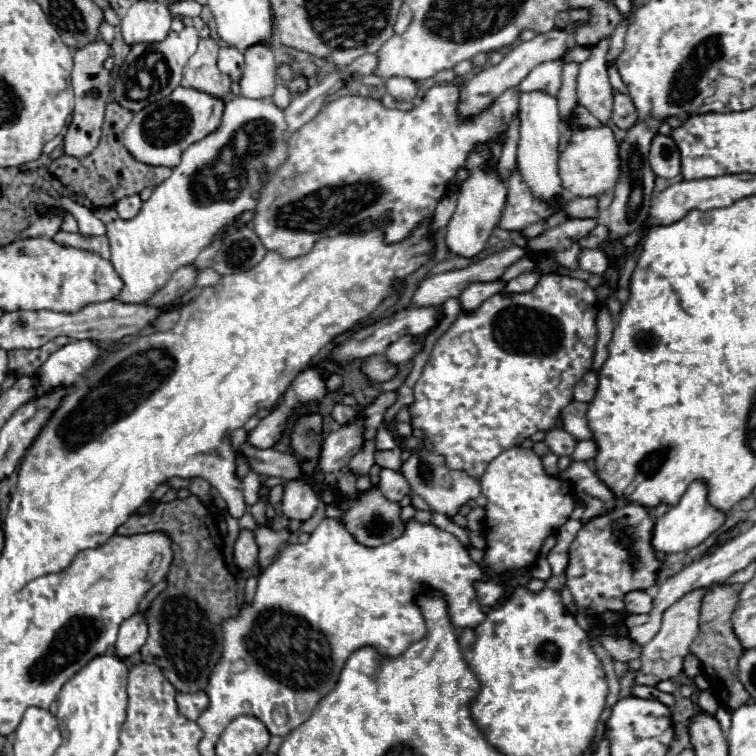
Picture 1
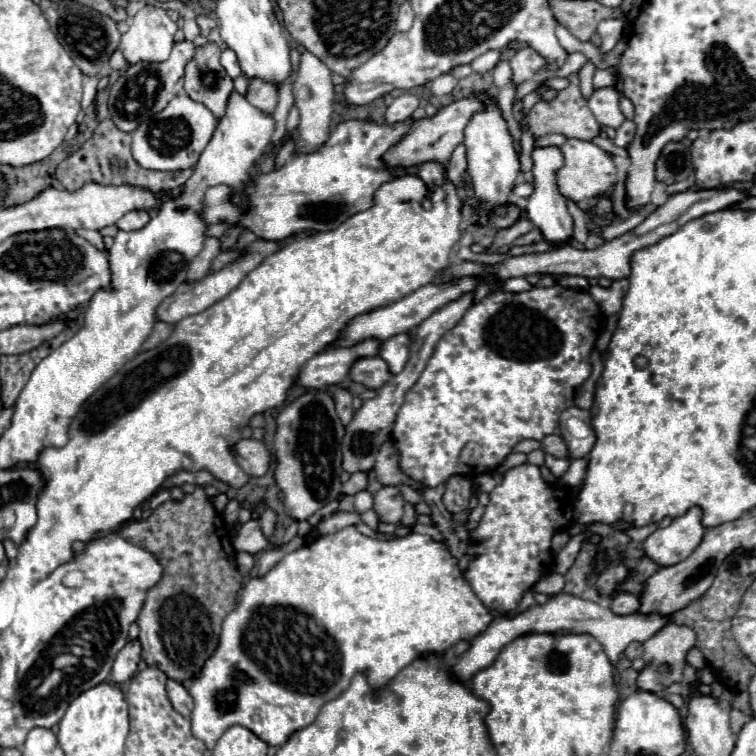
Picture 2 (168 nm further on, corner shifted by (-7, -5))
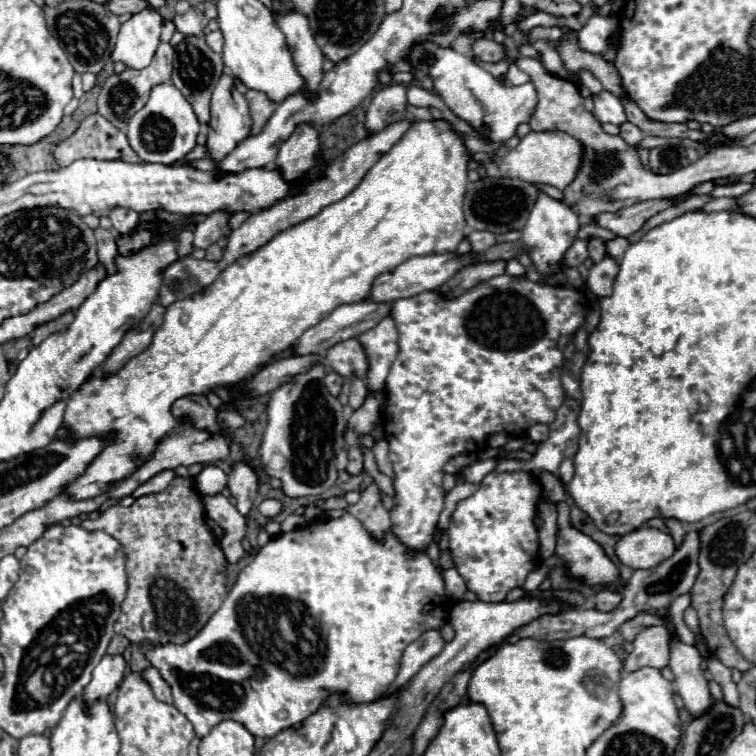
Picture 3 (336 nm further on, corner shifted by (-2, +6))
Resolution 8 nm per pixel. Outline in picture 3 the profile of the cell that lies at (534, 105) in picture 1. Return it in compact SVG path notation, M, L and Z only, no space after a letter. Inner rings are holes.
M539 191L537 201L531 209L529 221L521 231L521 243L529 251L529 257L531 257L533 265L537 267L539 273L553 273L553 271L561 269L561 265L559 265L561 257L571 247L571 243L577 239L579 227L581 227L579 217L569 205L565 205L565 203L545 195L543 191Z

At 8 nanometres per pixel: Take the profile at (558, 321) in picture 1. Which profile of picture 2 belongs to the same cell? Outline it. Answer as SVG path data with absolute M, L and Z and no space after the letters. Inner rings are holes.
M556 284L552 288L532 288L532 290L520 292L520 294L506 292L506 290L496 290L496 292L490 292L486 296L486 300L480 300L478 304L474 304L464 314L464 318L438 340L424 372L420 374L420 378L416 380L416 384L408 390L408 396L404 398L404 404L398 412L398 416L396 416L396 424L394 424L394 430L392 430L392 442L400 452L400 460L398 460L400 470L406 476L410 476L412 480L416 480L418 484L422 484L426 488L436 488L438 484L444 484L452 474L476 474L476 472L486 474L486 472L492 472L512 452L516 442L520 442L524 438L542 440L546 434L552 434L556 430L556 424L558 424L556 422L558 412L566 406L572 406L572 396L568 396L568 392L572 392L578 384L582 384L590 376L590 360L588 358L590 358L590 352L594 348L594 340L596 340L598 312L600 312L600 308L588 292L570 290L570 288L564 288L560 284ZM574 316L578 316L580 324L578 322L576 324L568 322L566 328L564 328L566 334L562 334L560 328L558 328L558 320L560 318L574 318ZM582 318L590 318L590 324L584 324Z

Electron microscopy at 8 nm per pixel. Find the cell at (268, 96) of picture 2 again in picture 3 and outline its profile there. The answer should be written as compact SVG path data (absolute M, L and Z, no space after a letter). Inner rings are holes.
M249 89L245 93L249 107L251 107L251 117L253 117L253 133L259 133L263 129L263 125L269 121L269 117L275 111L275 103L263 93L263 91L253 91Z

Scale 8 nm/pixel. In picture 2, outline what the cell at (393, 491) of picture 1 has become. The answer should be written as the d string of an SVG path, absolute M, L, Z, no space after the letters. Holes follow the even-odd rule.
M384 486L384 490L380 490L374 496L374 506L372 508L376 510L380 522L398 524L402 520L402 514L404 514L404 500L402 500L398 488Z

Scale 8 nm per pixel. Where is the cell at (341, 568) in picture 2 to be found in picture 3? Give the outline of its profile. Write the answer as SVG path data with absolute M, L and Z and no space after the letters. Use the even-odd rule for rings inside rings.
M345 513L339 519L327 519L327 521L317 521L317 523L309 523L297 531L291 533L281 533L277 537L271 537L271 541L261 547L257 551L257 555L253 557L253 561L239 573L233 589L229 591L227 599L223 601L223 605L219 607L219 611L209 619L209 623L191 639L187 641L187 645L161 645L161 647L151 647L147 651L147 659L153 663L153 667L159 669L159 673L163 673L163 679L173 687L173 705L191 721L195 735L197 737L205 737L217 723L225 721L225 719L233 719L241 725L245 725L245 729L253 735L253 737L275 737L279 731L287 729L287 727L295 727L301 725L303 719L307 719L311 713L315 713L315 709L321 705L321 701L333 693L345 693L349 701L353 703L369 703L375 701L377 697L381 697L389 685L393 683L393 679L397 677L399 671L399 661L401 655L405 651L405 647L419 639L421 633L431 631L431 629L441 629L443 625L447 625L449 619L449 607L455 603L455 599L451 599L445 591L445 581L443 581L443 569L437 567L431 557L427 555L427 551L417 551L417 549L409 549L407 545L403 545L397 535L389 529L385 533L385 537L377 539L373 537L351 513ZM287 615L289 621L293 623L293 627L297 627L297 631L301 627L311 627L317 637L315 637L315 649L311 655L303 655L293 643L289 643L281 633L279 633L279 619Z

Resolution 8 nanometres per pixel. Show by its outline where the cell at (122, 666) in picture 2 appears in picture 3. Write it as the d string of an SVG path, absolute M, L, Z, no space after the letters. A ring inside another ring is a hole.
M105 655L101 663L93 671L93 679L83 691L83 701L91 703L95 699L103 699L113 693L125 677L125 657L123 655Z

